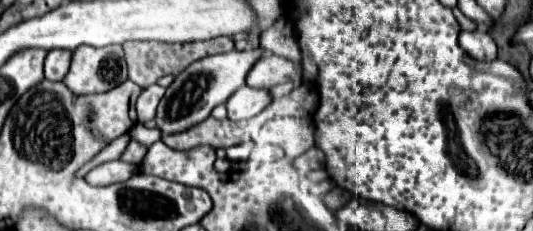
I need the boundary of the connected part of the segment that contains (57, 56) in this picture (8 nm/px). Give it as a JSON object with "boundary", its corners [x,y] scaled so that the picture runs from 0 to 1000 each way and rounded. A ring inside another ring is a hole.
{"boundary":[[[94,216],[86,242],[86,268],[83,268],[86,346],[94,346],[94,355],[120,346],[120,329],[131,294],[131,251],[135,251],[131,216]]]}

